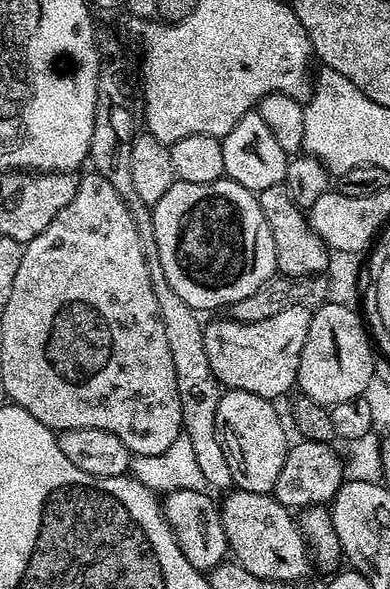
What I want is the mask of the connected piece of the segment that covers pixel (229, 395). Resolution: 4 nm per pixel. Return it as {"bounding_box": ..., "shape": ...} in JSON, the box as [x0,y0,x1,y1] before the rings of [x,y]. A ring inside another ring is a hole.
{"bounding_box":[215,389,291,494],"shape":[[[229,389],[222,392],[219,407],[215,411],[215,427],[217,437],[223,447],[223,455],[227,455],[227,467],[231,467],[233,485],[243,491],[272,494],[275,483],[279,479],[279,471],[283,471],[283,459],[287,459],[291,441],[285,438],[285,425],[277,414],[277,409],[268,397],[260,397],[251,391]]]}

